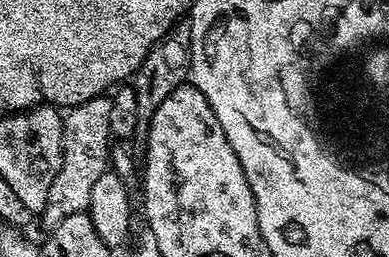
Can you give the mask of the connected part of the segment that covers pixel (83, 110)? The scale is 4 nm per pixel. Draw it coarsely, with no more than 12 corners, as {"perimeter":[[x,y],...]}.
{"perimeter":[[111,96],[63,116],[63,161],[41,214],[86,212],[109,171]]}

